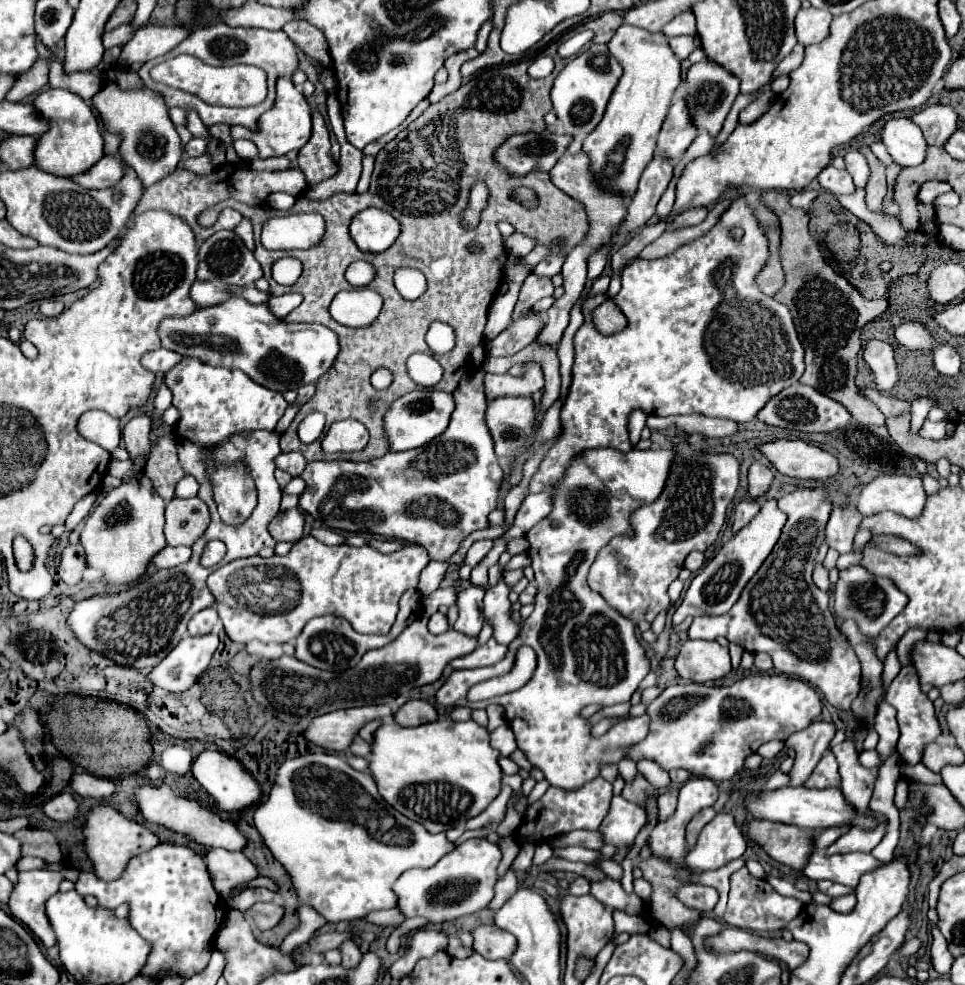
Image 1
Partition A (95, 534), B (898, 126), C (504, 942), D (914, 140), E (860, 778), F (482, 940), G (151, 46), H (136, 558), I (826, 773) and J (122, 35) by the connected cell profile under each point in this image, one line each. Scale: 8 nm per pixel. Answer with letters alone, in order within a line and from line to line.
A H
B D
C F
E
G
I
J

